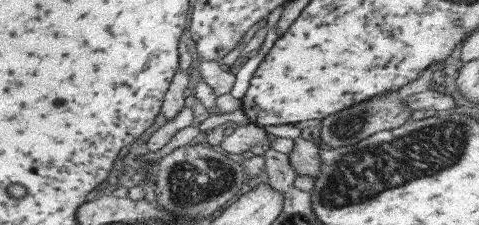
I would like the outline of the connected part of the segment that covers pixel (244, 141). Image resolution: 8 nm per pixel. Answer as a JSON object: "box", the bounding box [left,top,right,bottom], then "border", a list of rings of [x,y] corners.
{"box":[219,123,274,154],"border":[[[248,123],[247,125],[242,124],[231,124],[233,133],[228,136],[223,136],[222,141],[219,143],[220,148],[230,154],[239,154],[250,150],[250,146],[254,144],[263,145],[268,144],[270,146],[274,136],[270,135],[266,137],[265,129],[259,127],[254,123]]]}

